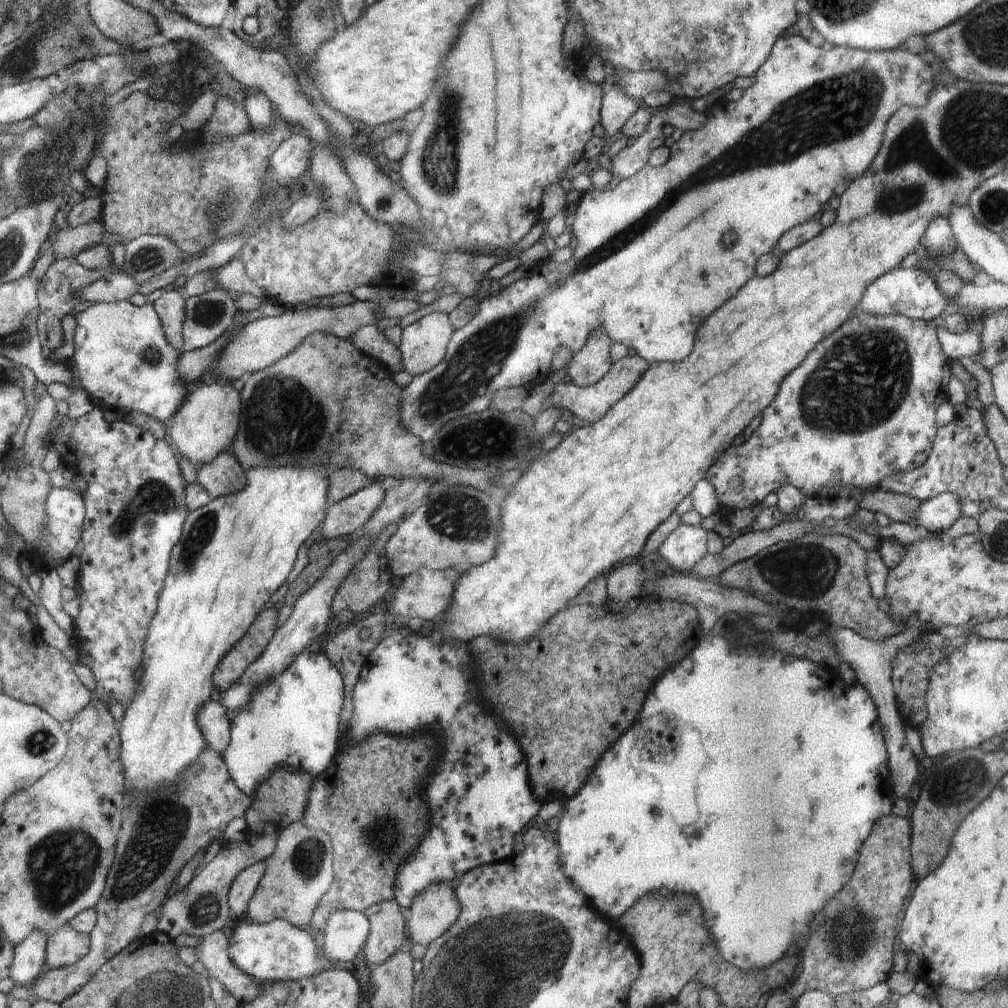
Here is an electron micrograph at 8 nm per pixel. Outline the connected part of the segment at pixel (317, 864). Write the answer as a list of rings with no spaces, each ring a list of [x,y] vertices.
[[[295,821],[282,830],[278,836],[278,847],[264,860],[265,876],[248,905],[249,916],[254,923],[270,923],[281,919],[297,928],[310,924],[312,912],[318,900],[329,891],[334,882],[332,870],[332,844],[325,830],[310,830],[304,821]]]

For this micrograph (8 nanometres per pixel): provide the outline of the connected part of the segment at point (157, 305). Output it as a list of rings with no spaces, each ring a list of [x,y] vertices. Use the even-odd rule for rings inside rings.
[[[170,290],[170,292],[164,291],[162,296],[153,303],[156,315],[160,316],[166,340],[179,351],[183,350],[184,347],[182,322],[184,322],[185,305],[186,300],[176,290]]]

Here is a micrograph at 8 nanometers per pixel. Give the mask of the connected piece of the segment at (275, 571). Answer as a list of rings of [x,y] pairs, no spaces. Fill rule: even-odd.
[[[310,464],[300,468],[254,466],[248,470],[249,484],[242,491],[215,497],[208,504],[191,511],[185,529],[172,550],[170,570],[164,580],[157,613],[146,640],[143,690],[138,692],[122,722],[122,761],[128,776],[129,799],[146,798],[150,792],[177,781],[190,764],[194,764],[209,747],[198,724],[201,709],[210,701],[212,674],[221,661],[248,633],[258,612],[282,586],[294,568],[298,548],[321,526],[328,510],[329,468]],[[220,550],[220,560],[212,560]]]

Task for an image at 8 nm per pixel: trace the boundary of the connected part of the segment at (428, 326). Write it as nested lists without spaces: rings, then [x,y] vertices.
[[[442,312],[427,314],[404,328],[398,347],[404,371],[416,377],[437,367],[445,359],[452,332],[454,328]]]

